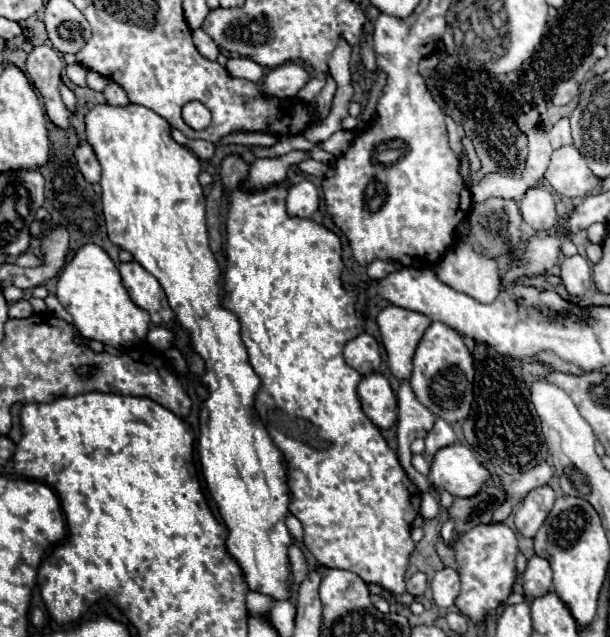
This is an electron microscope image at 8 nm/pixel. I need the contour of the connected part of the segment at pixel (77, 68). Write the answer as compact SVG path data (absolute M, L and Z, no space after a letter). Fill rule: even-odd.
M66 65L68 79L78 87L86 87L86 73L88 69L84 65Z

